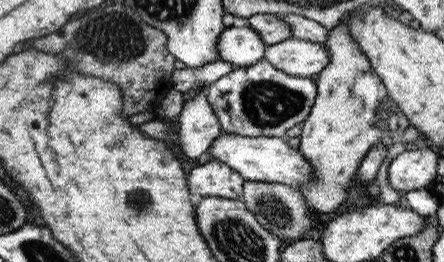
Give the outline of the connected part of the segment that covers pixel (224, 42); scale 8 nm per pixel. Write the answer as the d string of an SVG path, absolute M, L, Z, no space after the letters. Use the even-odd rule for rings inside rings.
M228 27L222 31L218 41L219 60L229 62L233 67L250 66L256 64L265 57L267 49L266 43L262 37L253 29L253 27Z

